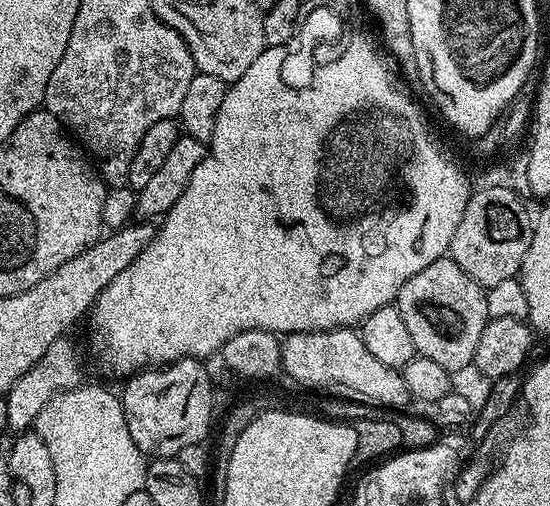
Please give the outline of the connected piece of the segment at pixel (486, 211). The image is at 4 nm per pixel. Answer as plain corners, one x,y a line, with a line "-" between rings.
502,184
502,186
489,186
486,190
474,189
469,195
469,203
467,208
463,208
463,220
459,220
459,228
455,228
455,236
451,240
449,245
448,257
455,260
455,264
459,264
459,268
463,268
463,272
467,272
467,276
471,276
483,287
494,286
495,284
503,284
503,280
511,280
518,277
521,272
521,265
523,264
523,256
527,256
527,248
531,244
531,236
533,235
533,223
534,219
529,218
529,210
521,203
522,195
518,191
510,188
508,185

